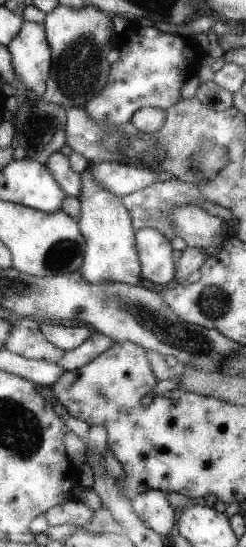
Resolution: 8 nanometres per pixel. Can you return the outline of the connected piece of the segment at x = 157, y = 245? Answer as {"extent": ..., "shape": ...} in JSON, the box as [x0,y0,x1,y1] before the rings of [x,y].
{"extent":[136,228,175,285],"shape":[[[143,228],[136,230],[136,243],[142,278],[152,284],[170,285],[175,277],[170,239],[158,229]]]}

